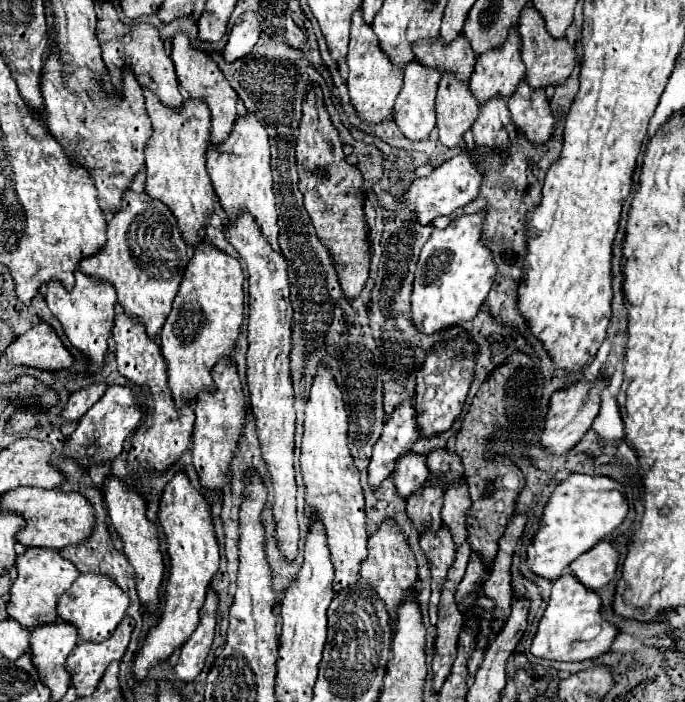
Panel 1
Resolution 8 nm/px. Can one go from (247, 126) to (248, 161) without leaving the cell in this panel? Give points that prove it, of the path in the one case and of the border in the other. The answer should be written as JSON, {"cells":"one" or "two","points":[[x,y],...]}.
{"cells":"one","points":[[256,144]]}

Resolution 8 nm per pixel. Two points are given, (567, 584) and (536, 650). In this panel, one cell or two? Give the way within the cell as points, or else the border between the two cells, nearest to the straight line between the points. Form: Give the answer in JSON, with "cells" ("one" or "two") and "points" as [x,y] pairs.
{"cells":"one","points":[[564,602]]}

